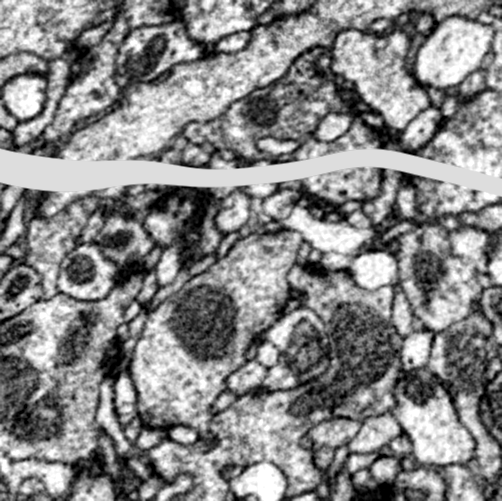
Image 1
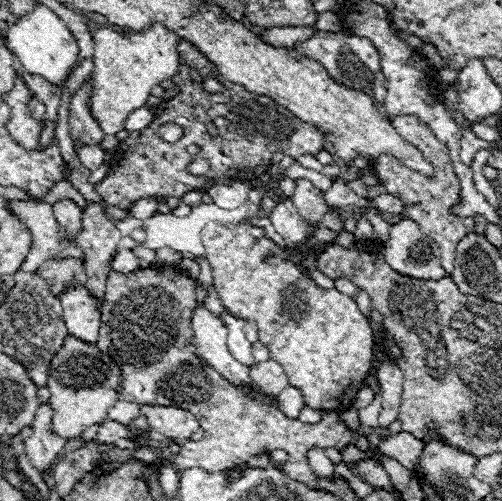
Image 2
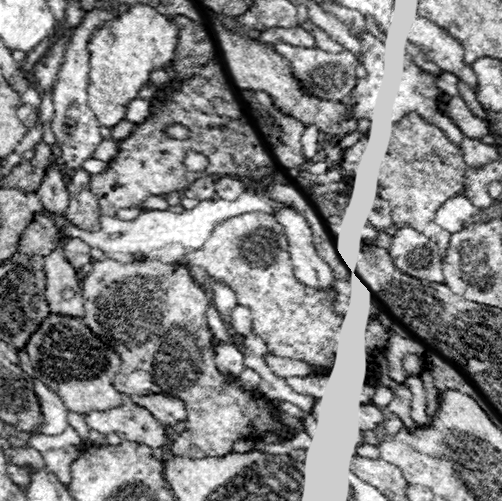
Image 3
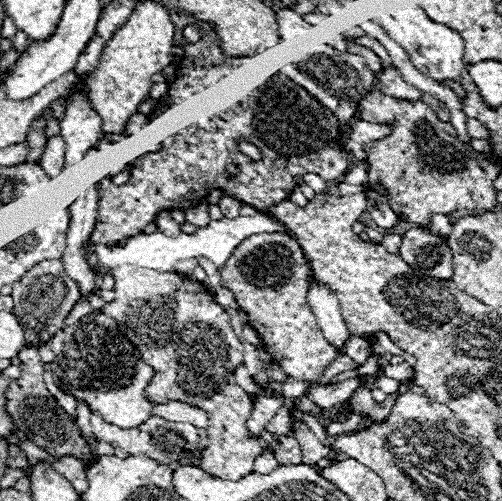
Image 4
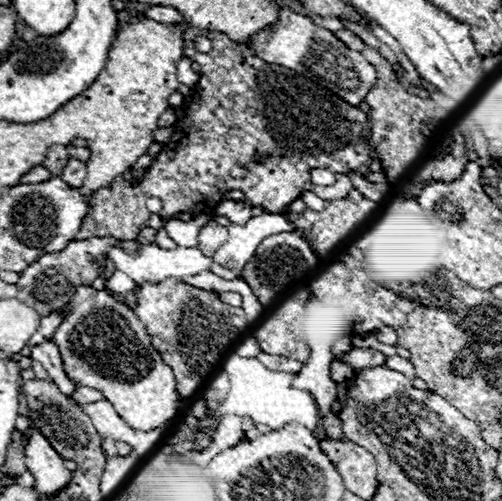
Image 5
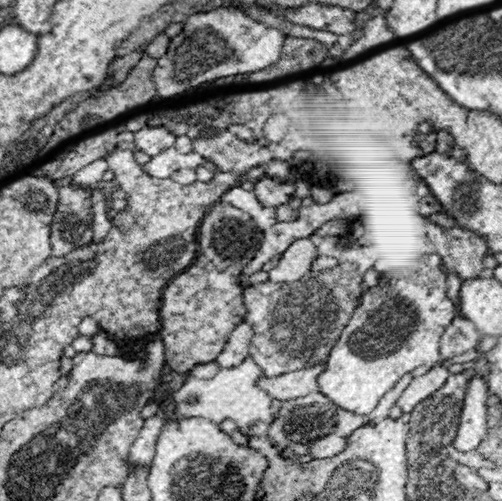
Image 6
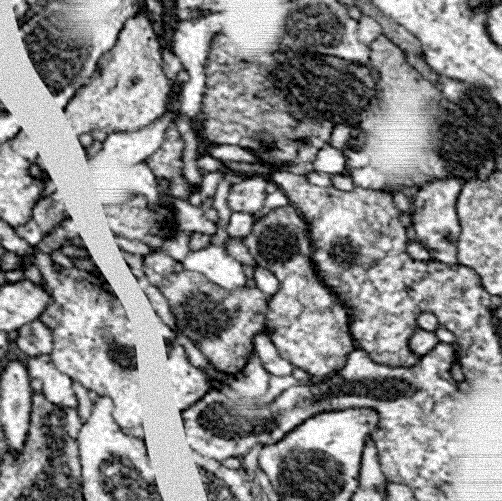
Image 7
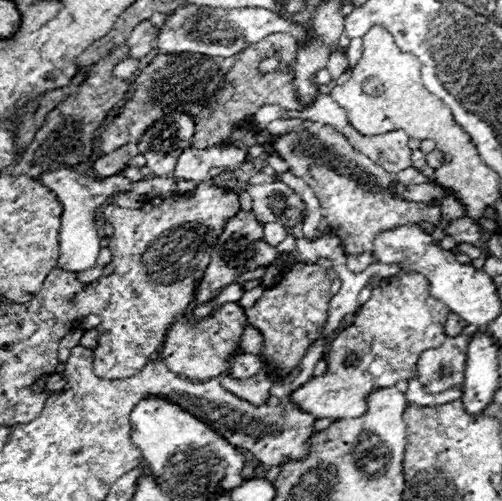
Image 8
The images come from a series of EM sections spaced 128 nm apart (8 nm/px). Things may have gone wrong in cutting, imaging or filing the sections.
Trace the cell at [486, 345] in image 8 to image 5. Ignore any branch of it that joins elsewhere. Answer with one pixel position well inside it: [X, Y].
[46, 465]

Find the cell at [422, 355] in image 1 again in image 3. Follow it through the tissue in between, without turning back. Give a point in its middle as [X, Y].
[63, 288]

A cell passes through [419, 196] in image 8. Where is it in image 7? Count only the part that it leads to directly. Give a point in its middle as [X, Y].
[139, 179]

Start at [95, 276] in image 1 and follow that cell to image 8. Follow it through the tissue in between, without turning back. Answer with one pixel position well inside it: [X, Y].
[79, 242]

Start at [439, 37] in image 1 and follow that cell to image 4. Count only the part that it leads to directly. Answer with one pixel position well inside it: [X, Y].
[37, 7]

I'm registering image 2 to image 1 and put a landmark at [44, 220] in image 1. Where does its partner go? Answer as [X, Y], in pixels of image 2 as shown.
[455, 205]

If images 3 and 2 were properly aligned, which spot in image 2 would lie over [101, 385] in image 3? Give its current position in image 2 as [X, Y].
[113, 391]

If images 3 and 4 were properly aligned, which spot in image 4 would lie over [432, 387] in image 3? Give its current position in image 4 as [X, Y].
[407, 399]

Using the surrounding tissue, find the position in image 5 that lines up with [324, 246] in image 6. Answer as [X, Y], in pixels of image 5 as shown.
[187, 265]

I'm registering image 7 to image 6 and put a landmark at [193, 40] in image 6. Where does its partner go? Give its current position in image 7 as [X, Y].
[328, 19]

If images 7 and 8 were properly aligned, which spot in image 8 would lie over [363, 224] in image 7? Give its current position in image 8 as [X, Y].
[155, 230]

